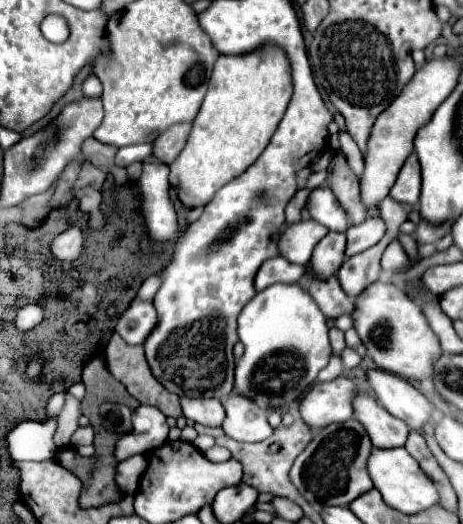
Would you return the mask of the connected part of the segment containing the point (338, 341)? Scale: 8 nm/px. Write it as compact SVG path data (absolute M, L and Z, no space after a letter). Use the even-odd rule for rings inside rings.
M333 327L333 329L329 331L329 339L331 339L333 353L335 353L335 355L341 355L341 351L347 347L347 345L345 345L345 337L343 337L343 331L339 331L337 327Z

